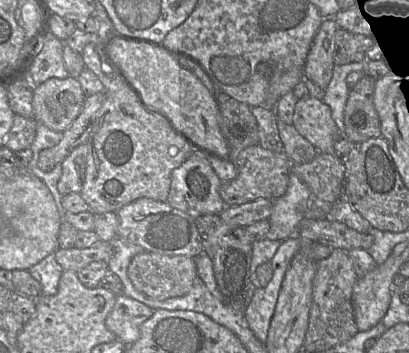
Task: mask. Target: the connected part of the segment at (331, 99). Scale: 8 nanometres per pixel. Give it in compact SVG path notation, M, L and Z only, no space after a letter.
M361 60L359 62L335 65L329 85L326 89L324 89L325 93L322 100L324 101L324 103L329 105L333 120L340 134L344 133L344 110L351 91L351 89L347 85L347 76L353 71L359 71L363 74L368 74L368 63L368 60Z

